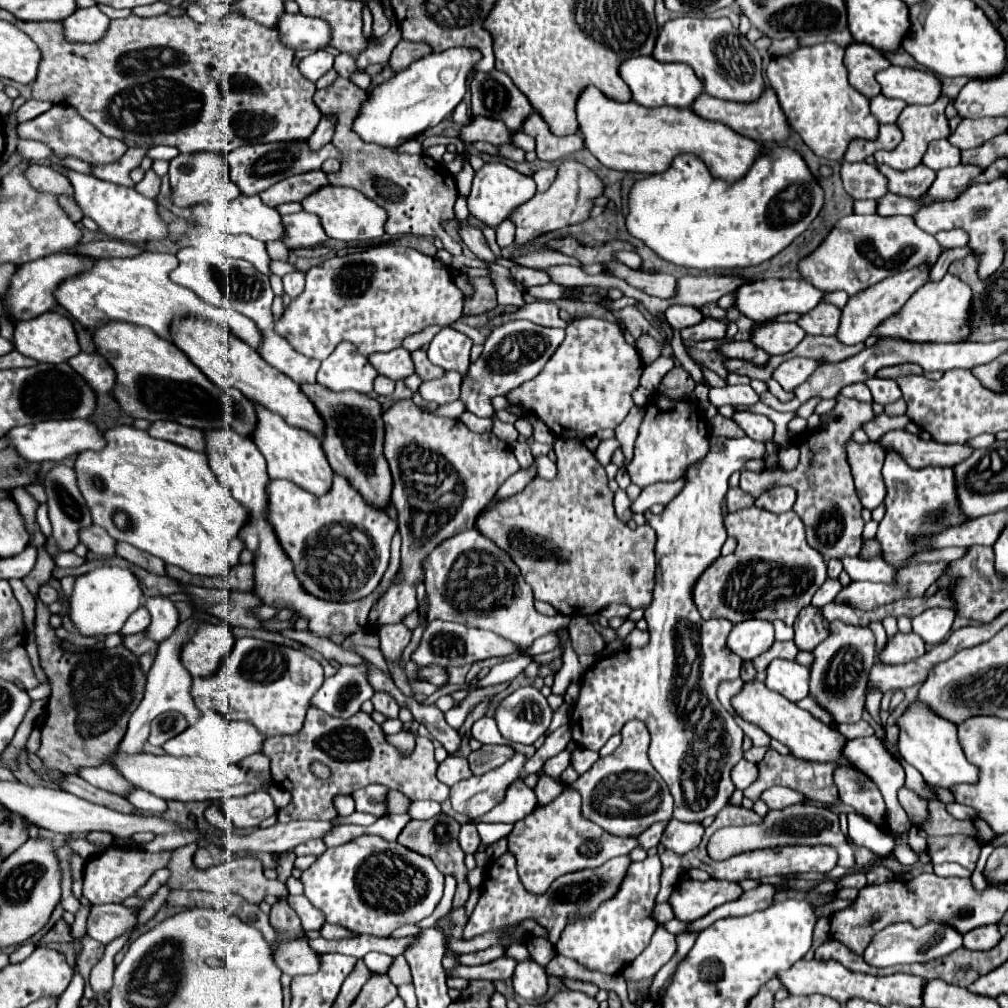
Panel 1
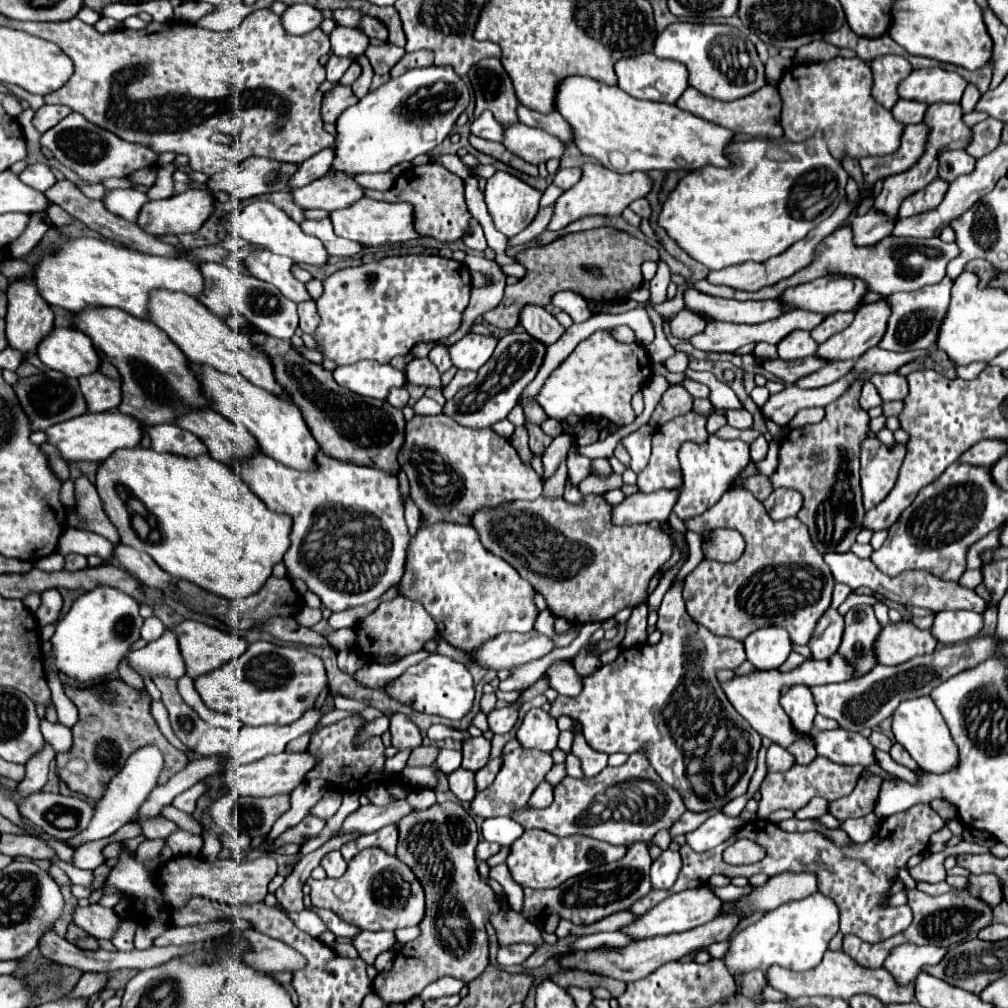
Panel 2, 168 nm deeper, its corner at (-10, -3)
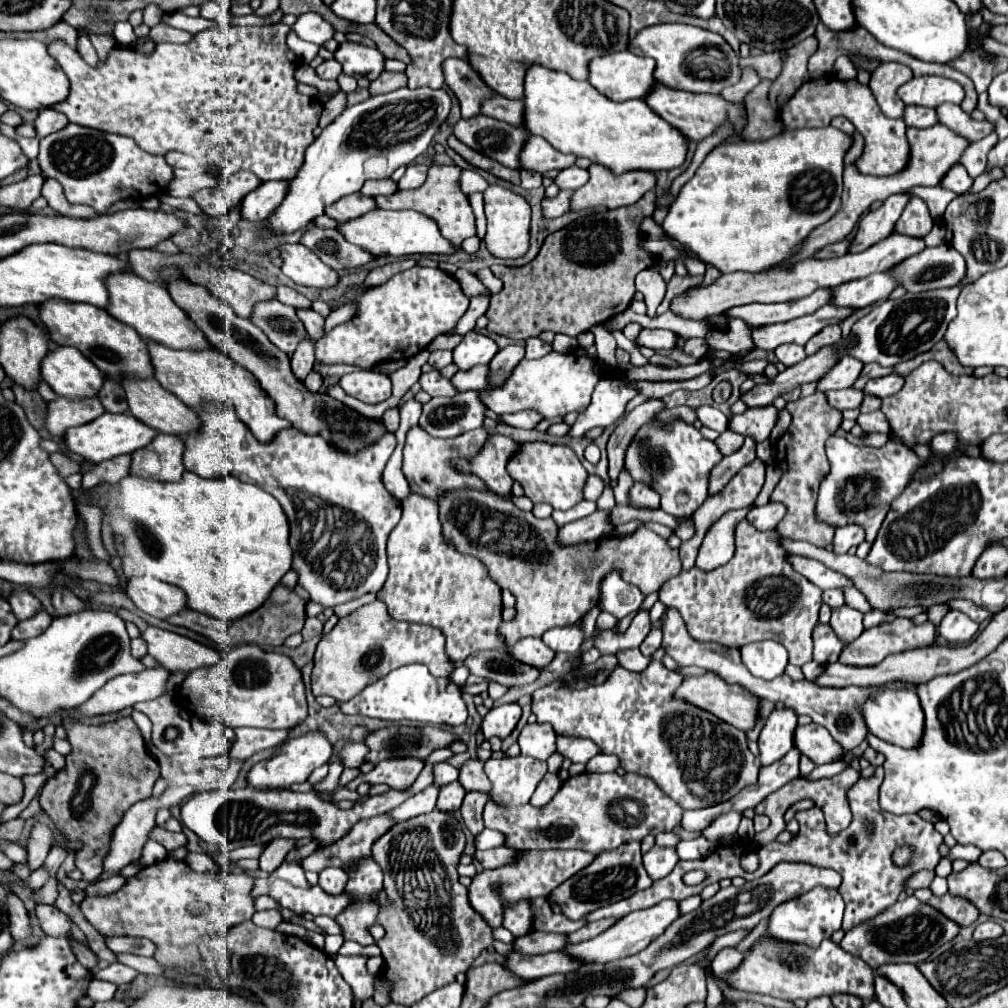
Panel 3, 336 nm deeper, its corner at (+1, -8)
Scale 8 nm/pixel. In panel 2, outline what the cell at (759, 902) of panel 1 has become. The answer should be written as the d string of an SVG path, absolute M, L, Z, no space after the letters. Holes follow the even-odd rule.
M725 912L725 914L719 914L713 922L707 922L705 926L697 926L693 930L667 934L667 936L645 938L645 940L633 942L625 948L613 948L611 952L603 952L601 948L589 950L589 952L573 952L565 960L561 960L561 964L567 966L567 968L587 970L587 972L595 972L595 974L601 974L601 976L611 976L611 978L621 980L621 982L635 982L635 980L641 980L641 978L649 976L653 970L661 968L667 962L677 962L683 956L689 956L697 950L703 950L703 948L711 946L713 942L729 940L729 936L733 934L733 930L737 928L737 924L741 920L743 920L743 916L739 912Z

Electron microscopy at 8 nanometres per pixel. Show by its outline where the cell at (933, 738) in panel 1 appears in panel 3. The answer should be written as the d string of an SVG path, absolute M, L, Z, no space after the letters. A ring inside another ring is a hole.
M878 689L860 705L860 711L868 731L880 739L886 739L888 743L896 743L900 747L912 749L922 739L924 713L914 689Z

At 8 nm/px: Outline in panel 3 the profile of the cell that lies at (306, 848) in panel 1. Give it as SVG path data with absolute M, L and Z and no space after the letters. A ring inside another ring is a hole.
M324 869L320 873L320 887L328 893L328 895L340 895L346 887L346 881L348 881L348 873L342 871L342 869Z

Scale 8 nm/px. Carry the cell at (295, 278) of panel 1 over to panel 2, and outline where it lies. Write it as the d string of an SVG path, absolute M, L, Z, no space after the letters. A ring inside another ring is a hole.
M315 300L301 302L301 304L297 304L297 308L299 308L299 328L313 336L315 326L319 324L319 314L317 314L317 308L315 308Z

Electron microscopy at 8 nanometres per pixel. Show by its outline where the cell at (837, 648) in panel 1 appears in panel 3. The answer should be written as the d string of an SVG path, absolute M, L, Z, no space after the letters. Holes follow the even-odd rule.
M848 605L836 607L836 609L832 609L830 627L834 629L834 633L836 633L844 643L850 643L852 639L856 639L856 637L864 631L862 613L856 611L856 609L852 609L852 607L848 607Z

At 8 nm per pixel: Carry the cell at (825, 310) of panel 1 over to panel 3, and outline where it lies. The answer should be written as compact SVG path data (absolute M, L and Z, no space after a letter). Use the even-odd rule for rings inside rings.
M838 325L824 327L818 335L814 335L814 339L810 339L810 343L806 343L806 355L814 355L814 351L820 351L822 347L834 345L840 339L842 339L842 335L840 335L840 327Z

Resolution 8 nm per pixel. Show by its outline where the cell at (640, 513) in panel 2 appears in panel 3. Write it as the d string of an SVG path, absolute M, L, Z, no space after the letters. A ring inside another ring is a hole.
M594 511L592 515L566 523L558 529L560 545L578 545L580 541L594 541L612 535L614 527L608 523L608 511Z

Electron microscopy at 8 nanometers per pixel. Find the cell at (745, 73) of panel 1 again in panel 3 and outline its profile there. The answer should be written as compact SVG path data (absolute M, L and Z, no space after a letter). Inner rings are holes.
M662 23L646 27L630 39L628 51L642 57L652 57L656 61L654 79L672 89L690 93L720 93L724 87L736 85L742 75L738 67L738 55L732 51L732 47L718 33L694 25Z

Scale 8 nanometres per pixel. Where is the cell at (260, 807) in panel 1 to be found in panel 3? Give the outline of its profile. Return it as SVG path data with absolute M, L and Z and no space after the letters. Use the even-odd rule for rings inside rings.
M426 763L420 777L416 783L410 787L410 791L396 791L388 789L382 795L370 797L364 803L356 803L350 811L342 811L336 807L332 801L320 799L318 793L292 793L292 791L258 791L252 787L244 789L214 789L214 791L202 791L192 797L188 797L188 803L182 805L182 823L188 821L188 829L194 831L204 843L216 845L216 847L228 847L228 849L238 849L246 845L260 845L260 843L270 843L278 837L284 839L302 839L302 837L312 837L318 841L318 847L326 843L336 843L350 831L350 827L362 819L382 815L386 811L392 811L394 807L402 805L410 795L426 789L430 783L434 783L434 763ZM208 797L208 799L206 799ZM214 797L222 797L214 801ZM216 803L216 807L212 807ZM188 807L188 809L186 809ZM206 817L206 819L202 819ZM206 821L206 825L198 823ZM212 823L212 825L210 825Z

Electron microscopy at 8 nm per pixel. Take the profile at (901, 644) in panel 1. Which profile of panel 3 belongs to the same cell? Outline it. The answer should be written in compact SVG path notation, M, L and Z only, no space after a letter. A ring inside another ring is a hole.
M896 617L890 623L866 629L858 639L846 643L838 661L844 665L868 667L868 665L876 665L876 663L884 661L892 653L900 653L900 651L908 651L908 649L916 649L916 647L926 647L930 643L934 643L934 625L930 621L924 625L916 625L916 623L912 623L912 619Z

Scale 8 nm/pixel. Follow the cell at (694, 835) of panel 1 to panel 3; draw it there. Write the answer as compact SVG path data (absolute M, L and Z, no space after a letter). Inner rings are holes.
M728 811L726 815L718 817L710 827L706 827L706 829L702 831L702 835L704 835L708 841L716 843L718 839L722 839L722 837L726 837L726 835L734 835L736 829L738 829L738 825L740 825L740 819L742 819L742 813L740 813L740 811Z

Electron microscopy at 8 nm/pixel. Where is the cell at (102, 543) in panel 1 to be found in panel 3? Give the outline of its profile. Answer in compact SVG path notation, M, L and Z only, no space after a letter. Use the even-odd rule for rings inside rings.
M152 577L130 579L126 585L126 595L142 613L162 621L166 621L168 615L186 609L186 595L182 589Z

